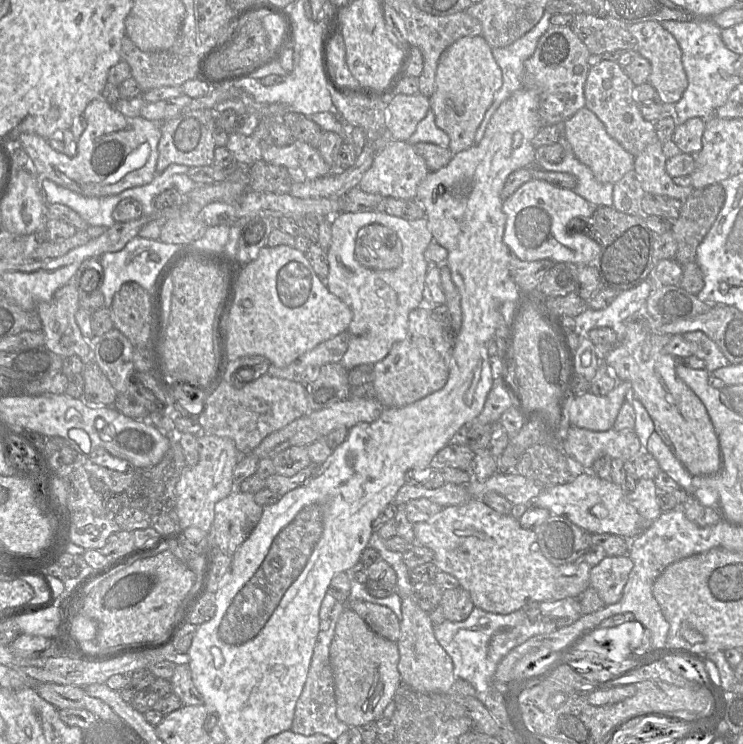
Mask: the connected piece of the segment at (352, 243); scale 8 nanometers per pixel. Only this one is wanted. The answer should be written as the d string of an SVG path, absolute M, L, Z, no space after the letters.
M380 211L341 212L331 219L332 240L327 250L329 274L325 284L330 293L342 300L352 311L348 327L349 347L341 362L347 370L362 364L372 364L384 359L395 343L405 339L409 313L428 304L425 277L431 267L424 253L433 242L426 218L404 220Z

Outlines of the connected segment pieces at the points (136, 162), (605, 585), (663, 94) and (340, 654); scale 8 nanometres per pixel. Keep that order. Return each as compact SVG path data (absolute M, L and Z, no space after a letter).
M103 98L92 100L86 106L83 116L87 125L76 140L77 152L73 157L55 151L47 139L36 134L23 133L12 146L20 146L25 150L29 156L28 169L36 177L49 179L86 197L117 195L153 180L162 122L150 121L142 116L124 116Z
M628 555L605 557L590 571L590 586L593 587L605 605L620 601L633 561Z
M646 21L628 26L636 40L637 52L651 65L650 84L655 88L659 102L663 105L675 105L683 96L688 80L682 64L682 51L675 37L660 22Z
M345 609L338 618L330 645L337 718L348 727L380 719L401 682L398 662L397 643L377 635L356 612Z

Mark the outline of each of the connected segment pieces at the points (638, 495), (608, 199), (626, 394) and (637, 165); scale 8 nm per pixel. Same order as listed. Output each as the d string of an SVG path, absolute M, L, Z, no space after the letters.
M639 479L635 489L627 493L627 501L640 514L644 529L645 525L653 523L662 511L657 501L657 487L653 480Z
M557 124L557 126L561 127L561 137L559 138L559 143L562 145L562 147L565 150L565 157L560 163L551 163L545 160L544 158L538 158L537 152L536 152L536 164L545 171L553 171L553 172L565 172L570 173L574 175L577 178L577 186L573 191L587 200L591 205L593 206L607 206L612 207L613 206L613 187L614 184L611 183L602 183L599 182L593 175L590 168L588 168L586 165L582 164L575 156L573 149L567 139L563 135L563 125Z
M619 381L605 396L587 393L572 395L564 408L563 425L575 426L595 432L604 432L615 423L624 402L631 403L632 387L627 381Z
M653 141L634 158L634 171L646 193L685 200L693 188L676 185L666 171L667 158L660 141Z

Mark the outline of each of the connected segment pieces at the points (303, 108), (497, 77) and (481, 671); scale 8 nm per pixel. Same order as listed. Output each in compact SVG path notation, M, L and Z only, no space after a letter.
M294 4L288 8L288 11L291 25L288 48L294 47L294 69L284 78L283 82L274 86L264 86L259 80L249 77L231 82L230 84L240 88L248 97L258 103L281 103L287 105L291 112L300 113L305 116L334 111L334 105L325 78L323 62L324 40L322 34L325 20L310 23L310 19L305 15L304 8L302 8L301 16L299 16L299 11L294 9Z
M481 35L462 37L442 53L436 70L435 91L430 97L430 109L436 126L449 136L449 150L453 155L474 145L476 131L501 86L501 69L492 48Z
M576 598L533 602L507 615L489 613L474 607L466 620L445 620L435 625L433 632L438 643L452 659L456 679L466 680L477 692L482 692L493 685L498 664L512 649L532 637L570 626L581 616Z

